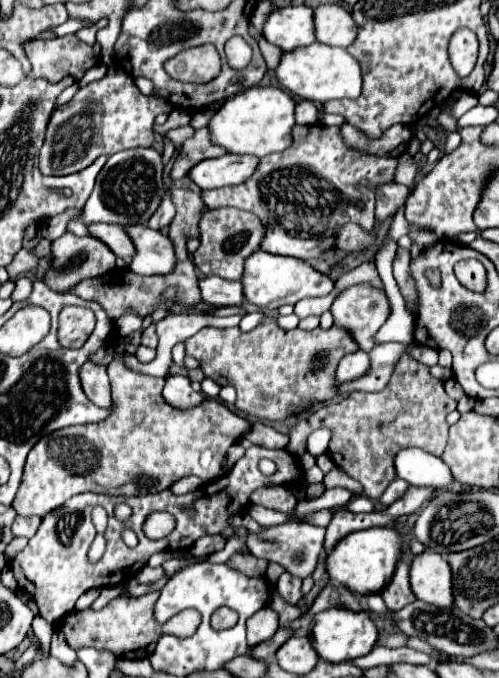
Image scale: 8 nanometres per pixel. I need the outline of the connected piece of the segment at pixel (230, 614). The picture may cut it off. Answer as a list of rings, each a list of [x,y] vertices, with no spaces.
[[[218,608],[214,614],[212,614],[212,628],[216,630],[224,630],[224,628],[232,628],[238,620],[238,614],[230,608]]]

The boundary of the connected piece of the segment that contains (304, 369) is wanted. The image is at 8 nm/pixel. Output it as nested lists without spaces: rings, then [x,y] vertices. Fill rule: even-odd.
[[[266,316],[254,330],[250,332],[242,332],[240,328],[202,328],[198,334],[194,334],[192,338],[188,338],[186,342],[186,354],[194,356],[200,362],[200,370],[204,372],[204,376],[212,378],[214,382],[220,384],[230,384],[236,386],[236,408],[262,418],[262,420],[284,420],[286,416],[290,416],[292,412],[304,410],[304,404],[308,402],[326,402],[330,398],[336,396],[336,366],[340,362],[340,358],[344,354],[356,352],[356,342],[352,340],[352,336],[336,326],[332,326],[330,330],[282,330],[276,324],[276,318]]]

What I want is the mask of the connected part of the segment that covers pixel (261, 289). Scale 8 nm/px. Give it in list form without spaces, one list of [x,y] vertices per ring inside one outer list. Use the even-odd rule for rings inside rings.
[[[254,252],[244,262],[244,274],[240,278],[240,284],[244,288],[244,300],[248,304],[254,304],[258,308],[278,310],[284,304],[296,304],[302,298],[316,298],[316,296],[328,296],[334,288],[334,282],[326,276],[310,268],[306,262],[288,258],[288,256],[276,256],[266,252]]]

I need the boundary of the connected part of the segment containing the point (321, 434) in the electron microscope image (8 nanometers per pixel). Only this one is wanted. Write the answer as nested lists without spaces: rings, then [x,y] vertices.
[[[314,430],[310,436],[308,436],[308,452],[312,456],[320,456],[320,452],[324,454],[328,450],[328,442],[330,442],[332,434],[330,430]]]

